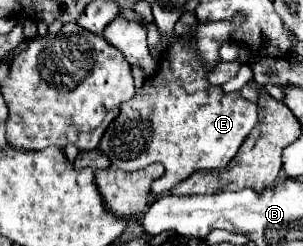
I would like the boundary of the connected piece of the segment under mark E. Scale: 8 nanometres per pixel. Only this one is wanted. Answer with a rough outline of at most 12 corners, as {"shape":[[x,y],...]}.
{"shape":[[200,25],[106,129],[152,193],[224,169],[256,105],[206,81],[230,25]]}

